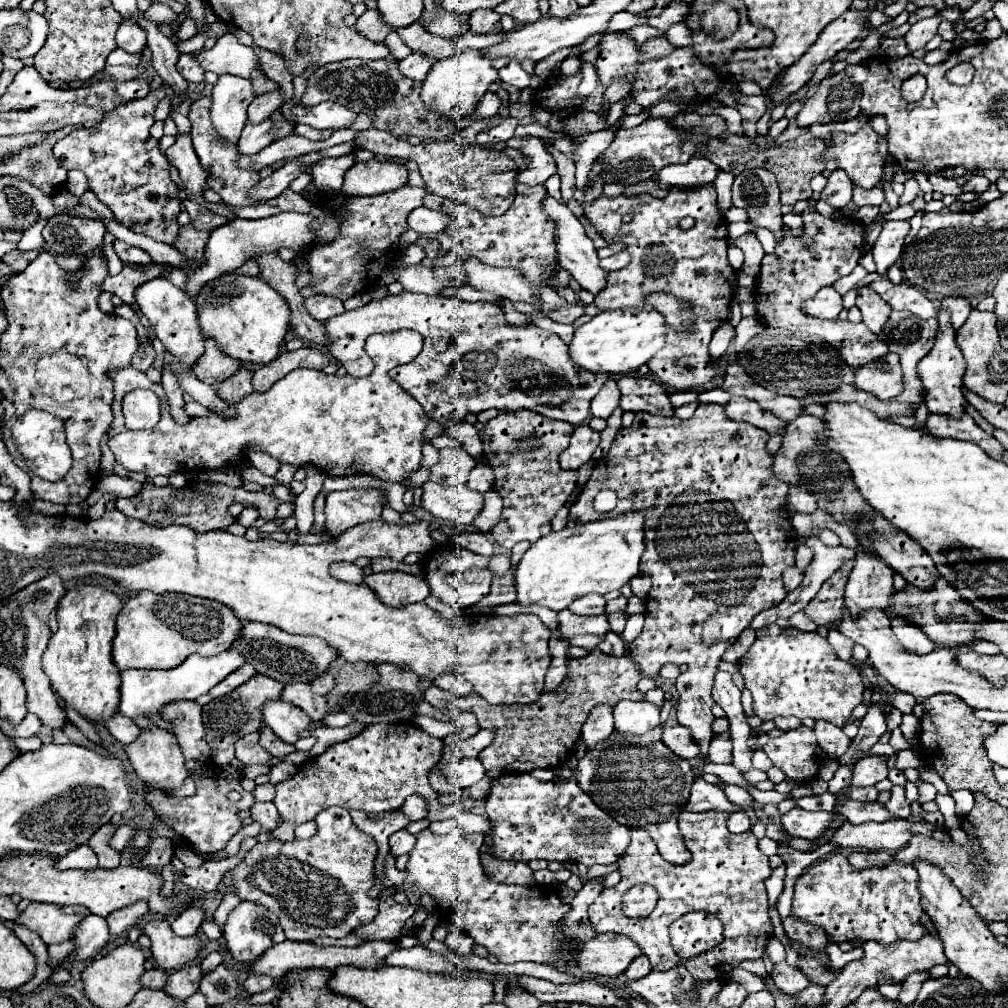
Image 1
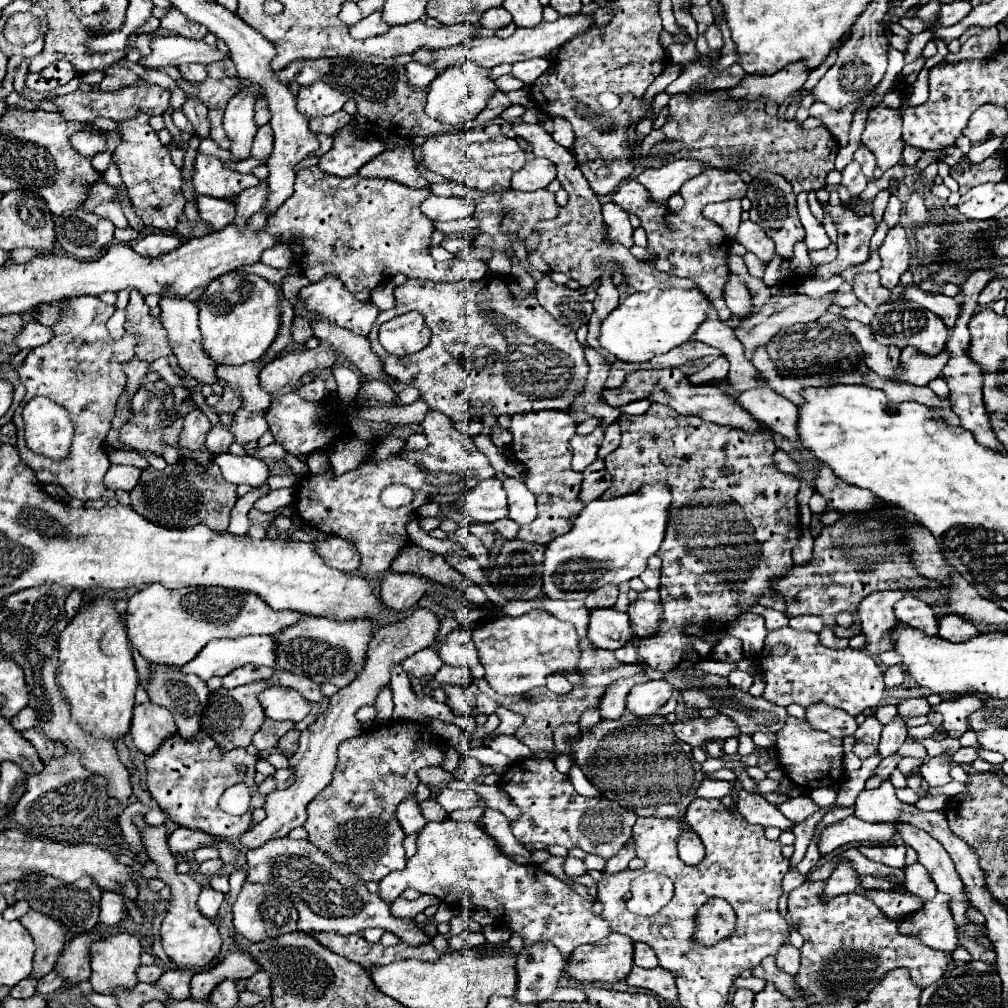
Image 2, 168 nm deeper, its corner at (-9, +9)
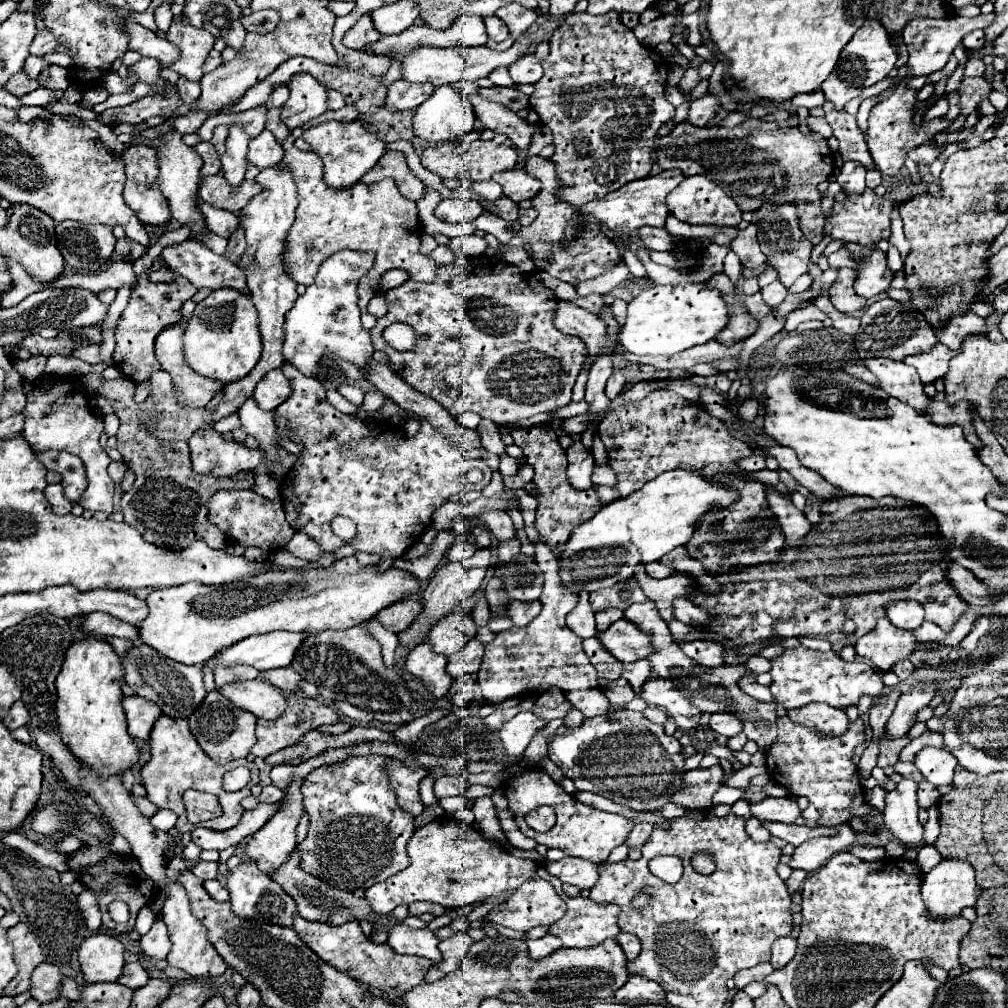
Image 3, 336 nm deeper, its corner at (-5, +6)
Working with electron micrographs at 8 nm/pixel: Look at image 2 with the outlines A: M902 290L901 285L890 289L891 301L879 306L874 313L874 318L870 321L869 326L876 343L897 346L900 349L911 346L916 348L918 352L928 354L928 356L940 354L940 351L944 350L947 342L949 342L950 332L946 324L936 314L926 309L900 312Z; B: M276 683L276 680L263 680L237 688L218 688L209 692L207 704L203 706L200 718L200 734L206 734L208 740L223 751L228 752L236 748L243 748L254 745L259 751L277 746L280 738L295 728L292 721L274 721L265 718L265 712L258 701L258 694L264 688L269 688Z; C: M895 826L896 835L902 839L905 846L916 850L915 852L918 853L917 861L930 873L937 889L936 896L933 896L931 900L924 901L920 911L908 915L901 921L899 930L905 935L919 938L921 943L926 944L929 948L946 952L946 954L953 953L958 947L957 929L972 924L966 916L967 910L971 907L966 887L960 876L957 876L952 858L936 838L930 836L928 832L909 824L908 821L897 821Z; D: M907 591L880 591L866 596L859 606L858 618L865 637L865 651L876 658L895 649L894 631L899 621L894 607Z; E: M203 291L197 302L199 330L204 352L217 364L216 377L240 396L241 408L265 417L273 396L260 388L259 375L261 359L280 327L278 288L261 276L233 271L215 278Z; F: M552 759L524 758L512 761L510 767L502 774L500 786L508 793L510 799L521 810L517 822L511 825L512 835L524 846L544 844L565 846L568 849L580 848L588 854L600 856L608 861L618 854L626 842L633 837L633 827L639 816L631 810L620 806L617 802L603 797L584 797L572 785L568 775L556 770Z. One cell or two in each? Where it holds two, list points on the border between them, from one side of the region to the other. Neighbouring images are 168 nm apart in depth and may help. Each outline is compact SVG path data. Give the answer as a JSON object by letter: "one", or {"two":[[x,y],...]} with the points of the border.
{"A":"one","B":{"two":[[265,718],[253,734],[250,740],[251,743]]},"C":{"two":[[937,892],[944,893],[950,900],[951,914],[954,923],[958,927]]},"D":"one","E":{"two":[[260,361],[255,360],[239,365],[217,365]]},"F":"one"}

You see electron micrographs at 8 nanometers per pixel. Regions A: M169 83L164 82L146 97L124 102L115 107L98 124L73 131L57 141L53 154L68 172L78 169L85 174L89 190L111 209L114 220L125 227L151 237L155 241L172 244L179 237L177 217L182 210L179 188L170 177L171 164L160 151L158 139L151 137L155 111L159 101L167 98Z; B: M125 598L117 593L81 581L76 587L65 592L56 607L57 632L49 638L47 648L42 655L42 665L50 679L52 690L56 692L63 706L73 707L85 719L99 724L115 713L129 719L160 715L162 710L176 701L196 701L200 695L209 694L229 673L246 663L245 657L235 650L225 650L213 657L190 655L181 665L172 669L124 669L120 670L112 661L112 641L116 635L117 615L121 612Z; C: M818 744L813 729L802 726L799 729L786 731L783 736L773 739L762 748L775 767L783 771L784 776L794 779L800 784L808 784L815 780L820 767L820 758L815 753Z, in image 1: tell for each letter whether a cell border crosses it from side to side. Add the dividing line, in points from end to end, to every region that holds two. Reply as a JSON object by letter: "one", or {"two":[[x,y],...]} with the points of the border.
{"A":"one","B":{"two":[[120,670],[119,699],[115,707],[116,712]]},"C":"one"}

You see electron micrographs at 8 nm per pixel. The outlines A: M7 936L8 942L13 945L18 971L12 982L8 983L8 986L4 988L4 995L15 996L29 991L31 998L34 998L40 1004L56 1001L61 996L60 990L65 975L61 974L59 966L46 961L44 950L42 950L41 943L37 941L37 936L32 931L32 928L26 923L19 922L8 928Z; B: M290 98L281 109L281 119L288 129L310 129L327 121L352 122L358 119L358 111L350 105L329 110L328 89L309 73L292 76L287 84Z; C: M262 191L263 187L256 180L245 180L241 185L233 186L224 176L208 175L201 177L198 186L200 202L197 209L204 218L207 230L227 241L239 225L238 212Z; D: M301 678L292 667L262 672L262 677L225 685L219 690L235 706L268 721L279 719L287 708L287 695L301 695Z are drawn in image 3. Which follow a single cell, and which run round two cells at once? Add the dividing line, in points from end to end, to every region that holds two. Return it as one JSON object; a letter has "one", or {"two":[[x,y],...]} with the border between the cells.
{"A":{"two":[[45,960],[40,962],[31,971],[29,990]]},"B":{"two":[[328,110],[307,120],[300,127]]},"C":{"two":[[200,201],[205,201],[218,208],[225,208],[236,214]]},"D":{"two":[[261,677],[277,686],[286,695]]}}

